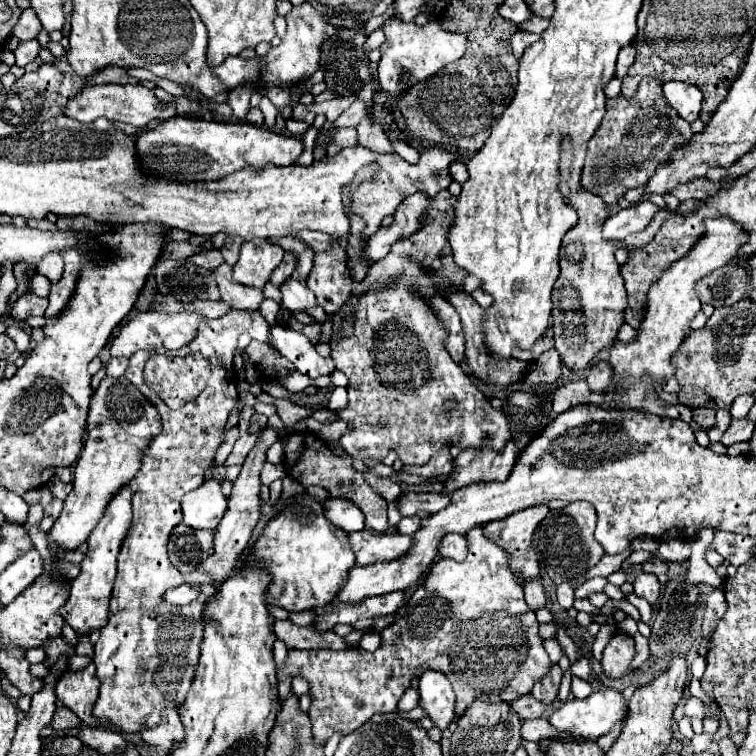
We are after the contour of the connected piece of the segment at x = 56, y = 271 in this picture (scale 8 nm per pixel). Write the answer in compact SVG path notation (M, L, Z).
M49 253L47 257L43 257L43 261L39 261L39 269L37 273L45 275L49 281L59 281L61 273L63 273L63 259L59 253Z

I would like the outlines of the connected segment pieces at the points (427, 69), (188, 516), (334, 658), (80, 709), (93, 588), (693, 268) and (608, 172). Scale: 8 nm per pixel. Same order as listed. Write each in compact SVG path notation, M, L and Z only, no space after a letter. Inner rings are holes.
M393 17L391 21L385 21L383 31L387 39L381 45L383 57L377 67L377 79L381 83L383 93L393 99L399 99L401 93L407 93L407 89L411 89L411 85L425 81L427 77L435 75L441 67L459 61L465 53L465 35L443 31L435 19L419 27L415 23L403 23L401 19Z
M209 479L183 497L183 523L193 529L215 529L227 513L227 503L229 499L221 491L221 481Z
M473 527L467 533L467 541L469 553L465 561L457 563L453 559L439 559L431 567L425 583L421 583L413 597L409 597L409 601L403 605L403 617L381 631L383 645L375 653L357 647L349 651L289 649L285 663L277 669L277 679L283 681L297 675L307 679L311 695L311 707L307 713L311 717L315 743L325 745L327 739L335 733L345 737L359 729L375 713L389 713L397 709L397 701L409 687L409 681L415 675L419 677L427 669L447 673L447 677L451 679L453 691L457 695L457 715L461 715L479 695L491 701L515 701L521 695L529 693L533 683L547 673L551 661L543 649L543 639L537 633L539 623L535 619L535 613L527 609L523 597L523 575L515 573L509 567L509 553L495 545L495 541L485 537L483 527Z
M89 663L81 671L67 671L55 687L57 699L61 699L85 725L103 727L109 721L93 717L93 705L99 697L99 679L95 675L95 665Z
M125 485L107 503L107 509L103 511L99 525L95 525L95 529L91 531L91 535L87 539L87 553L81 563L81 573L77 579L71 581L71 595L69 595L67 603L59 609L63 619L79 635L87 635L91 629L101 629L107 623L109 597L111 597L111 589L115 583L115 575L117 575L117 555L119 555L121 543L123 543L123 537L127 535L127 529L131 527L131 517L133 517L131 497L133 497L131 487Z
M727 215L703 219L703 225L705 225L705 233L703 237L699 237L693 249L689 249L685 257L681 257L667 271L663 271L659 281L655 281L655 285L649 289L647 303L643 309L643 319L637 329L637 339L633 343L615 341L615 345L611 345L609 363L613 369L613 381L605 389L605 395L627 393L629 389L633 389L635 383L643 379L643 373L647 373L649 385L655 385L655 381L663 385L665 379L673 377L675 375L673 355L687 339L689 323L693 321L697 311L701 311L701 301L695 295L697 281L725 265L735 265L735 267L749 265L749 259L737 257L739 249L749 241L747 229L743 229L743 225L739 225L737 221L731 221L731 217Z
M645 77L639 83L639 91L635 93L635 97L627 99L619 95L607 101L607 113L599 129L595 131L593 139L589 141L581 185L601 195L607 205L613 205L617 203L619 197L623 197L623 195L615 195L615 189L623 181L647 181L647 177L655 173L653 155L657 159L657 165L661 165L663 161L667 161L671 149L685 145L691 137L693 131L689 123L683 121L683 117L679 117L679 113L675 113L671 105L667 105L667 99L663 97L661 81L657 77ZM609 157L613 157L611 161L617 165L615 169L609 169ZM625 159L641 161L641 165L625 167L627 163Z

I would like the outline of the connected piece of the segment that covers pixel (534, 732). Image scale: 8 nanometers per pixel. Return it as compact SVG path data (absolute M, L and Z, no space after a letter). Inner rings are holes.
M545 717L541 719L533 719L533 721L523 721L523 729L521 729L521 737L525 741L543 741L547 737L555 737L555 727L549 725L549 721Z

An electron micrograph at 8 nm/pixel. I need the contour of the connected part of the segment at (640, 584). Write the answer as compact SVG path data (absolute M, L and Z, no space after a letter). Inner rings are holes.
M639 573L639 575L635 577L635 581L633 581L635 595L647 599L651 605L653 605L653 603L657 601L657 597L659 597L659 587L661 587L661 585L659 585L657 577L651 575L651 573Z

